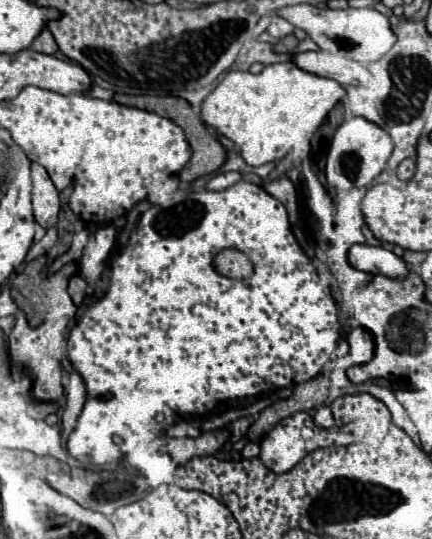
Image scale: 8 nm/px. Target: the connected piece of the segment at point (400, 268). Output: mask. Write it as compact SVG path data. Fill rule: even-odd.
M353 245L349 249L349 263L365 273L379 273L393 279L403 279L409 273L407 263L385 247L373 245Z

